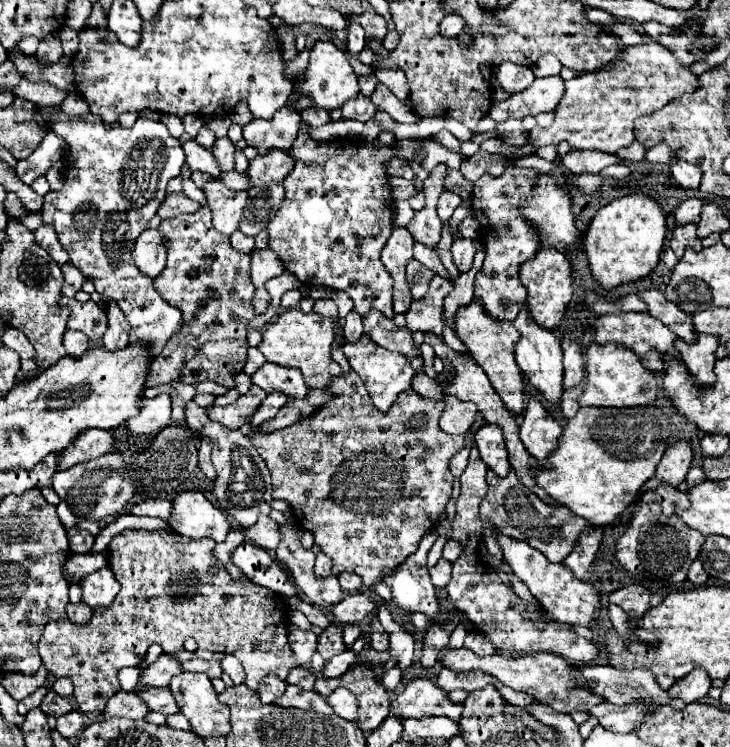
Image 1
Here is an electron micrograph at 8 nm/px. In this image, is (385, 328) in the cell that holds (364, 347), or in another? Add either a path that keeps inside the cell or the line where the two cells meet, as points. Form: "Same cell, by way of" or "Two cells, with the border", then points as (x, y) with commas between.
Two cells, with the border (363, 334), (368, 334), (372, 341), (390, 351), (397, 351), (402, 353), (402, 355), (407, 355), (415, 371)

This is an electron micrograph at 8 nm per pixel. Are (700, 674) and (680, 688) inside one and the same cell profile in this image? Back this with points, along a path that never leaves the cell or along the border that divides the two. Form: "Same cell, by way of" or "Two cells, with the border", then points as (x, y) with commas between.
Same cell, by way of (693, 688)

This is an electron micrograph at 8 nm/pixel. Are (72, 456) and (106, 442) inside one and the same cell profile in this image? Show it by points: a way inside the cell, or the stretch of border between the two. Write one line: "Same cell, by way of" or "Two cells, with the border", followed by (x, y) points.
Same cell, by way of (80, 456)

